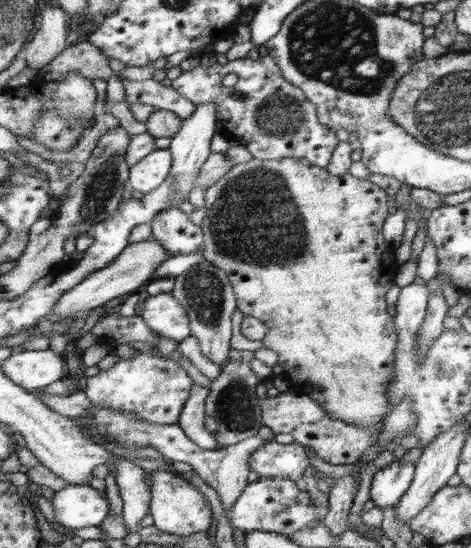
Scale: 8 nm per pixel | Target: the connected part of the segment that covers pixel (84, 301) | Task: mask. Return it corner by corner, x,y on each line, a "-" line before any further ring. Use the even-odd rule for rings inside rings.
156,238
129,244
107,268
94,272
85,281
81,281
81,284
71,288
69,293
65,293
59,303
55,305
53,312
57,316
71,316
77,312
89,312
103,307
104,304
115,298
123,299
139,292
143,284
155,279
157,269
164,264
168,257
164,245
161,245

